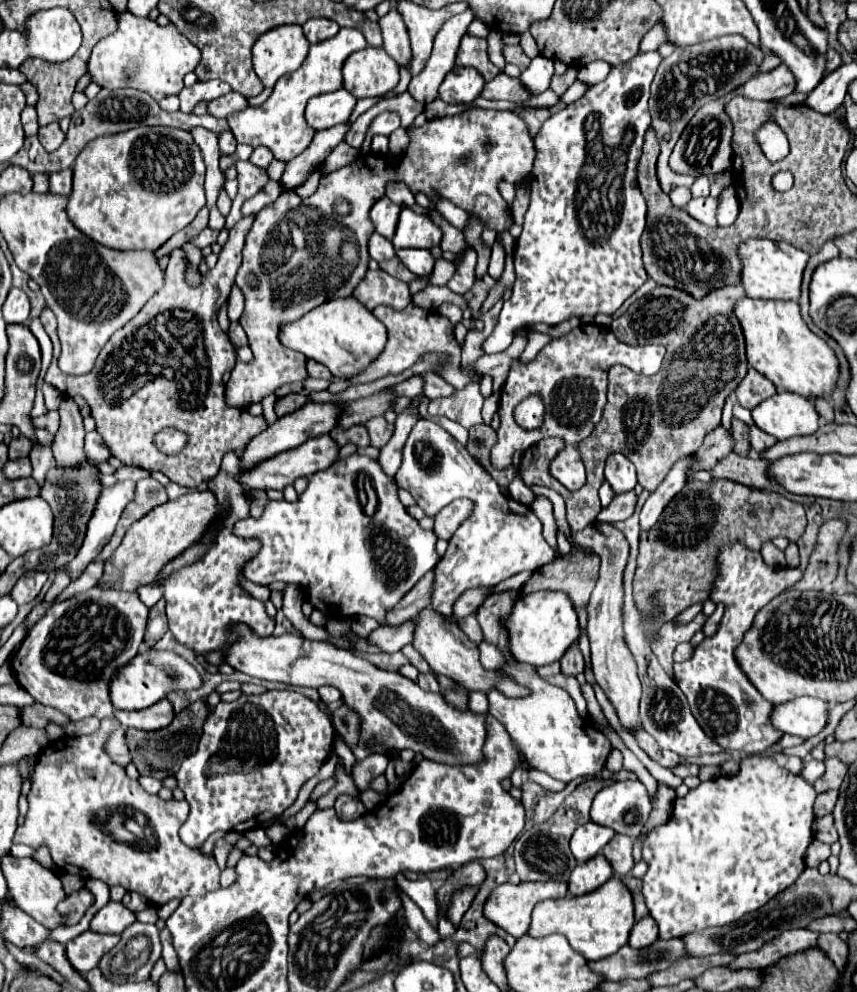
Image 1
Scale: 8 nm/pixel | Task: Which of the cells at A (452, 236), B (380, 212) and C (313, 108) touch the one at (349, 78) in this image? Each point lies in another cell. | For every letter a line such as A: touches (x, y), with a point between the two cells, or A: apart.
A: apart
B: apart
C: touches (349, 92)

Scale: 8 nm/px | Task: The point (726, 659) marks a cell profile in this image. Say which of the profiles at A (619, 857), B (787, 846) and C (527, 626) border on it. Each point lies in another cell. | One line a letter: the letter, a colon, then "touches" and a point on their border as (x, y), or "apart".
A: apart
B: touches (753, 753)
C: apart

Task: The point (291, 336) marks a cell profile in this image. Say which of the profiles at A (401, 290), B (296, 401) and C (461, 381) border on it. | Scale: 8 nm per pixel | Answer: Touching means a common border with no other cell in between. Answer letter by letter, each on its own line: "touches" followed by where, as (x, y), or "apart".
A: touches (361, 303)
B: apart
C: touches (375, 355)

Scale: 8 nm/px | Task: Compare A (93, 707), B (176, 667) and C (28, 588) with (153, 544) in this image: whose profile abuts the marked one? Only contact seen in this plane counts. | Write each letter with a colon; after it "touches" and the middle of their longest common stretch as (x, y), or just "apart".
A: touches (116, 588)
B: apart
C: apart

